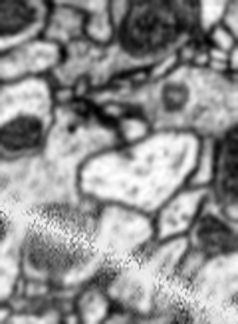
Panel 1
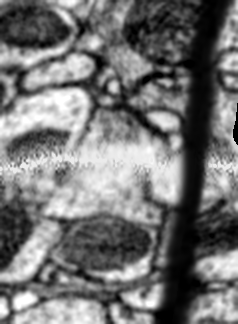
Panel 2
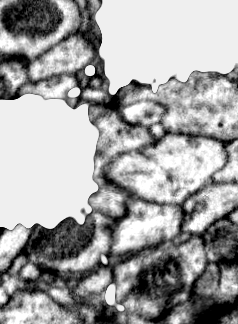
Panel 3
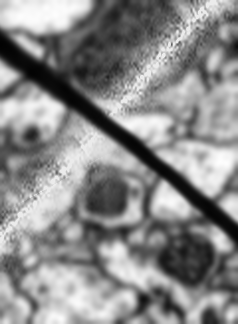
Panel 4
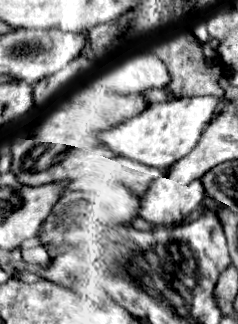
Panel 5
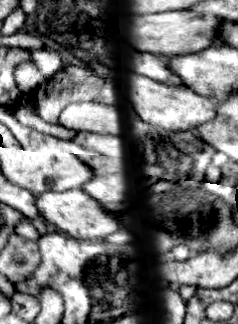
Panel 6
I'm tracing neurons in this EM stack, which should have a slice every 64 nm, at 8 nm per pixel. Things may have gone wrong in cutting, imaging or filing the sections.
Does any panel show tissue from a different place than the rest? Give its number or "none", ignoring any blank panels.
none

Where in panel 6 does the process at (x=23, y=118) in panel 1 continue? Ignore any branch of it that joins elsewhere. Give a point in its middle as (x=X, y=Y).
(x=167, y=105)

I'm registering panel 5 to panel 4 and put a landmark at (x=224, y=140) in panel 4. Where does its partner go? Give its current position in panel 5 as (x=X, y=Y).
(x=189, y=99)

